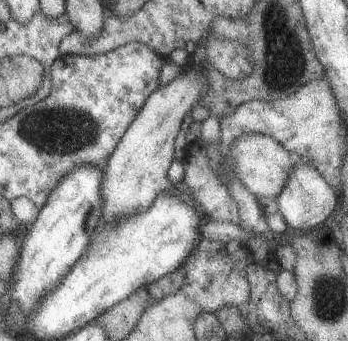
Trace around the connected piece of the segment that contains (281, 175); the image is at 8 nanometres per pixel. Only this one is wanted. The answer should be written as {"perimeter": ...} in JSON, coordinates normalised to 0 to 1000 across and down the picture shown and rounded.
{"perimeter":[[[707,390],[672,408],[672,419],[655,437],[655,455],[667,466],[672,510],[736,581],[793,584],[810,548],[822,543],[822,513],[833,507],[833,496],[848,481],[848,463],[796,413],[776,408],[767,396],[730,396],[730,390]]]}

